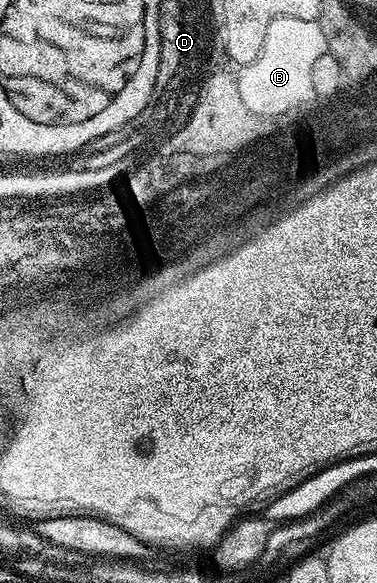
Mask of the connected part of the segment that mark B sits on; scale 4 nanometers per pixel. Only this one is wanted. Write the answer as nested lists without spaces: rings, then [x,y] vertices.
[[[274,19],[266,31],[266,39],[262,39],[262,51],[258,51],[258,59],[254,63],[243,66],[235,74],[238,91],[244,96],[244,101],[252,109],[260,113],[279,113],[303,98],[308,97],[308,89],[311,87],[311,71],[319,66],[320,57],[328,49],[327,36],[322,33],[318,21],[310,19]]]

